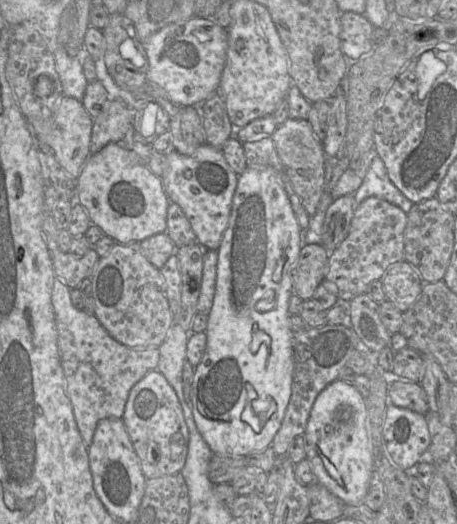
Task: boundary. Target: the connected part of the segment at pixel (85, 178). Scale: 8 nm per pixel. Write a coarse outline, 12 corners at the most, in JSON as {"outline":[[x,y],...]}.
{"outline":[[122,142],[90,155],[78,203],[118,243],[167,232],[162,179]]}

